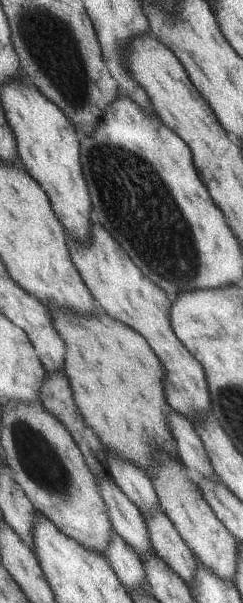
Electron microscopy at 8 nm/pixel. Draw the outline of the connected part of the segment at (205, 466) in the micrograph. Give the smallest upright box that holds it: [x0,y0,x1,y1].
[166,409,218,480]

